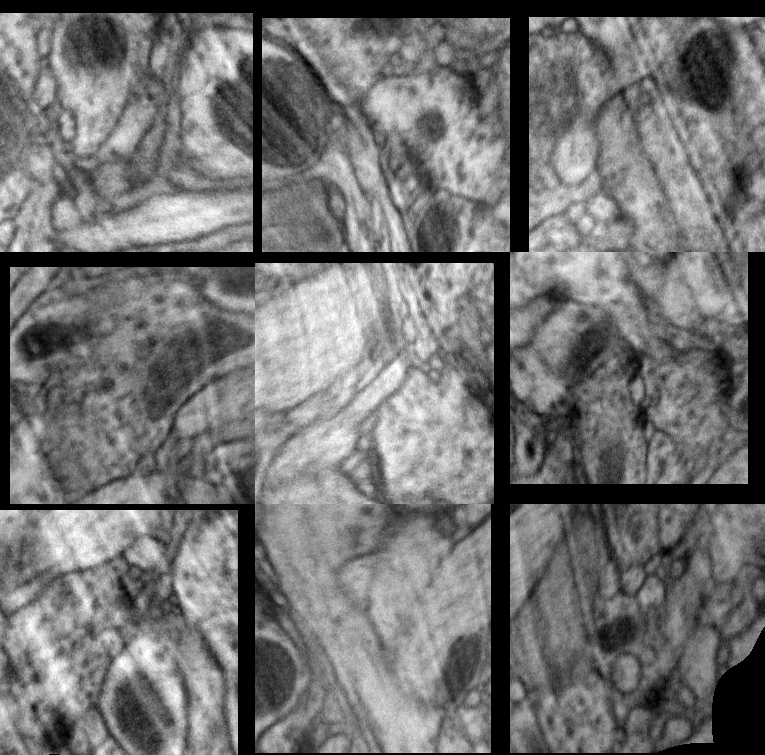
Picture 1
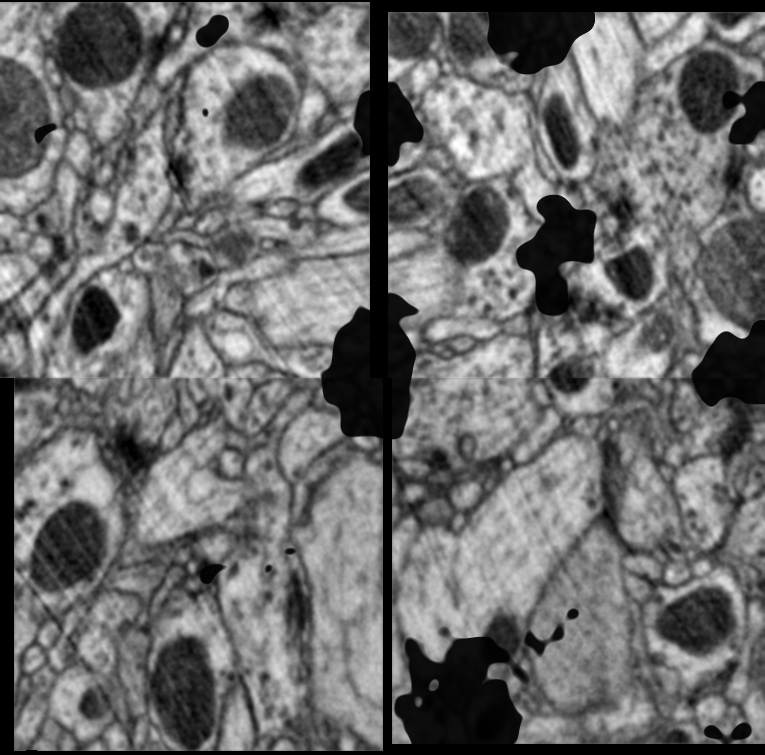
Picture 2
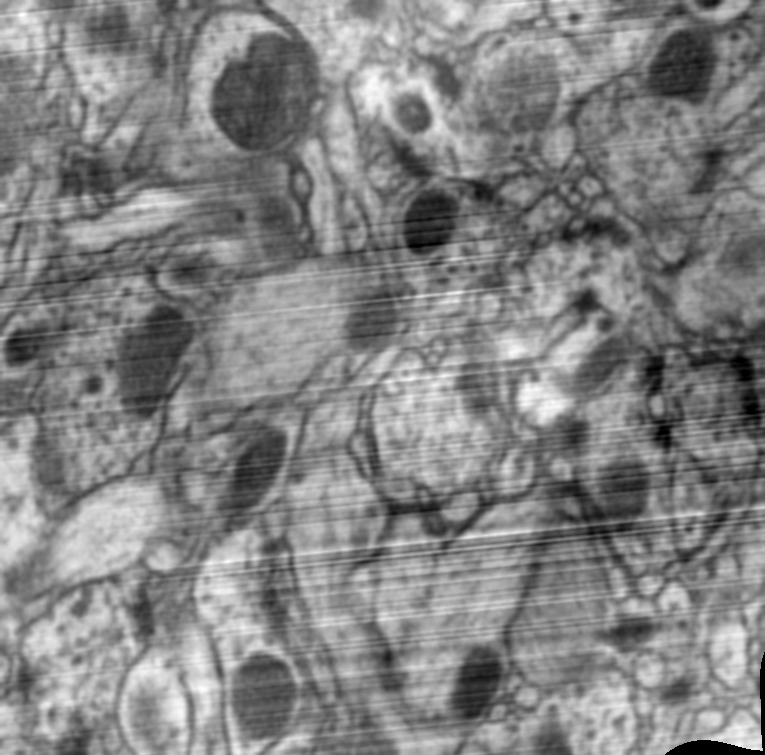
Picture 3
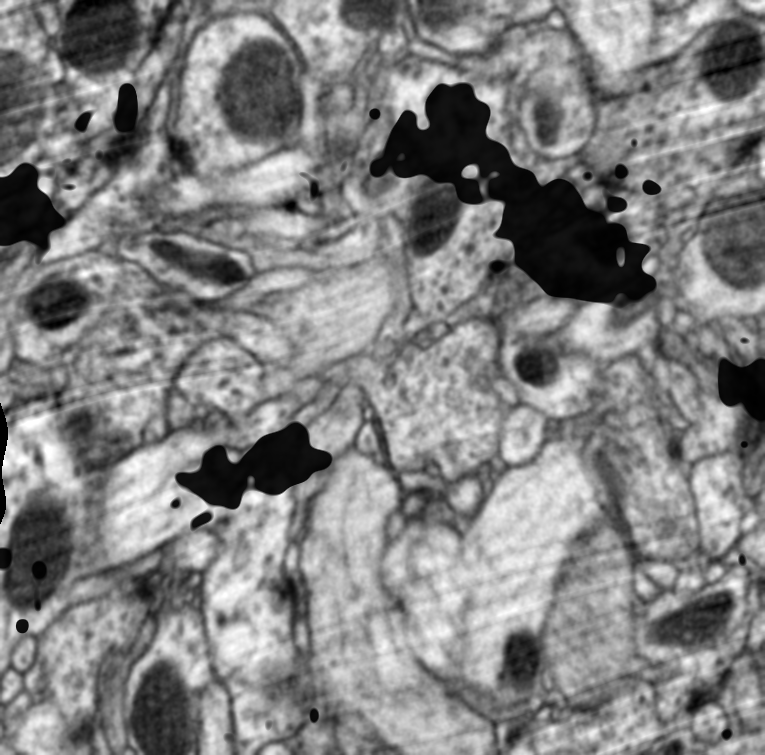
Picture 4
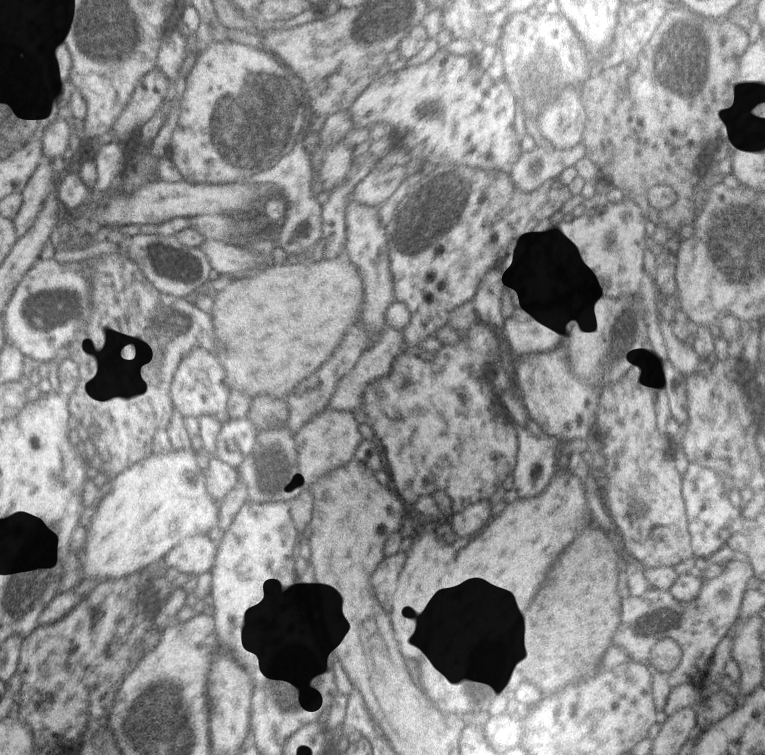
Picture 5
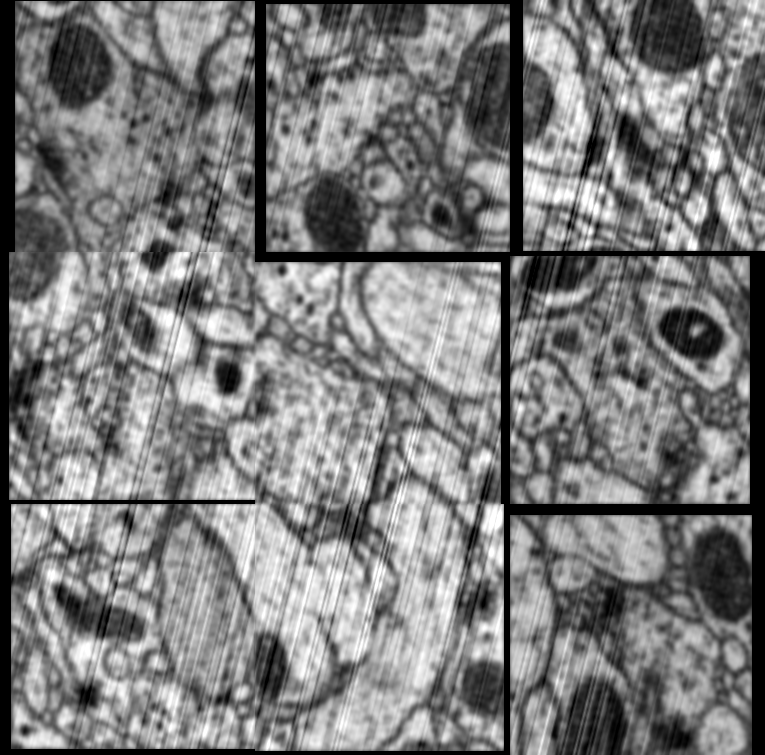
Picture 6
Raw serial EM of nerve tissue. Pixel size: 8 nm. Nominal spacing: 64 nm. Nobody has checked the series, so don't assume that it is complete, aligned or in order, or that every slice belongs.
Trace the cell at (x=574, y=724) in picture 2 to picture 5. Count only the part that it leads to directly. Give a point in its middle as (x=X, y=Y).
(x=503, y=733)

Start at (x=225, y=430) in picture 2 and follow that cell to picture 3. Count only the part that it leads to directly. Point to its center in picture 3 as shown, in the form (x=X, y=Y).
(x=112, y=529)

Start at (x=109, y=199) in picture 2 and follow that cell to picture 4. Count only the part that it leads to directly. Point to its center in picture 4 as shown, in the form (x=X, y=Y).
(x=73, y=194)

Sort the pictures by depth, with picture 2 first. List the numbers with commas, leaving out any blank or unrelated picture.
2, 4, 6, 5, 1, 3

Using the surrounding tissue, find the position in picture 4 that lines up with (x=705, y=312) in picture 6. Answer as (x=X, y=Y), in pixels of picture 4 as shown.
(x=34, y=285)

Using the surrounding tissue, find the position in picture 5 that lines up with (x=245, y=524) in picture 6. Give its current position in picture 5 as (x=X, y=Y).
(x=539, y=537)

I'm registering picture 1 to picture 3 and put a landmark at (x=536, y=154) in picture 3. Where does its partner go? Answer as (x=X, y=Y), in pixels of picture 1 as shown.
(x=551, y=168)

